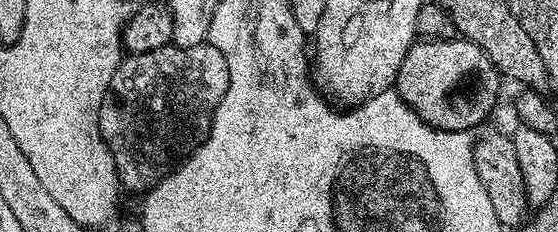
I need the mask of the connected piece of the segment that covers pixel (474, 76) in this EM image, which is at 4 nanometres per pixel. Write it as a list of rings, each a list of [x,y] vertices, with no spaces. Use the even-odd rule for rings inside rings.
[[[457,37],[438,41],[425,39],[412,44],[402,61],[402,69],[398,69],[398,77],[394,89],[402,97],[402,101],[426,125],[439,131],[471,132],[496,107],[496,94],[500,91],[502,76],[496,66],[486,57],[486,53],[469,39]]]

